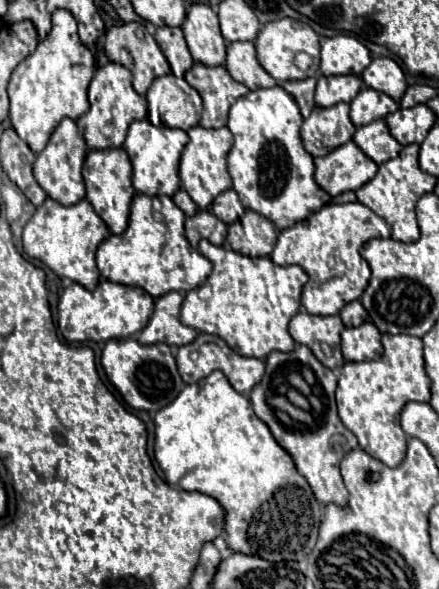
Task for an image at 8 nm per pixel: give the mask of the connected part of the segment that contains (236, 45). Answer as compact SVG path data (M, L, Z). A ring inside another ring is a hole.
M231 42L227 46L225 68L229 70L233 80L245 84L249 90L271 88L277 84L277 80L271 78L257 62L253 42Z

